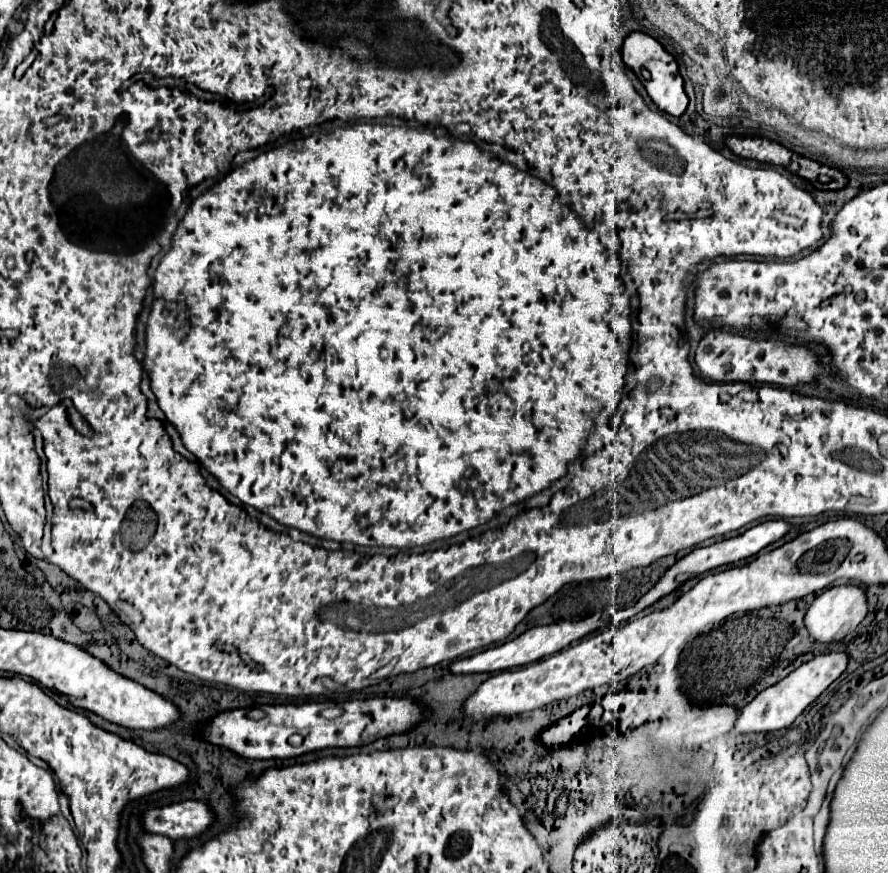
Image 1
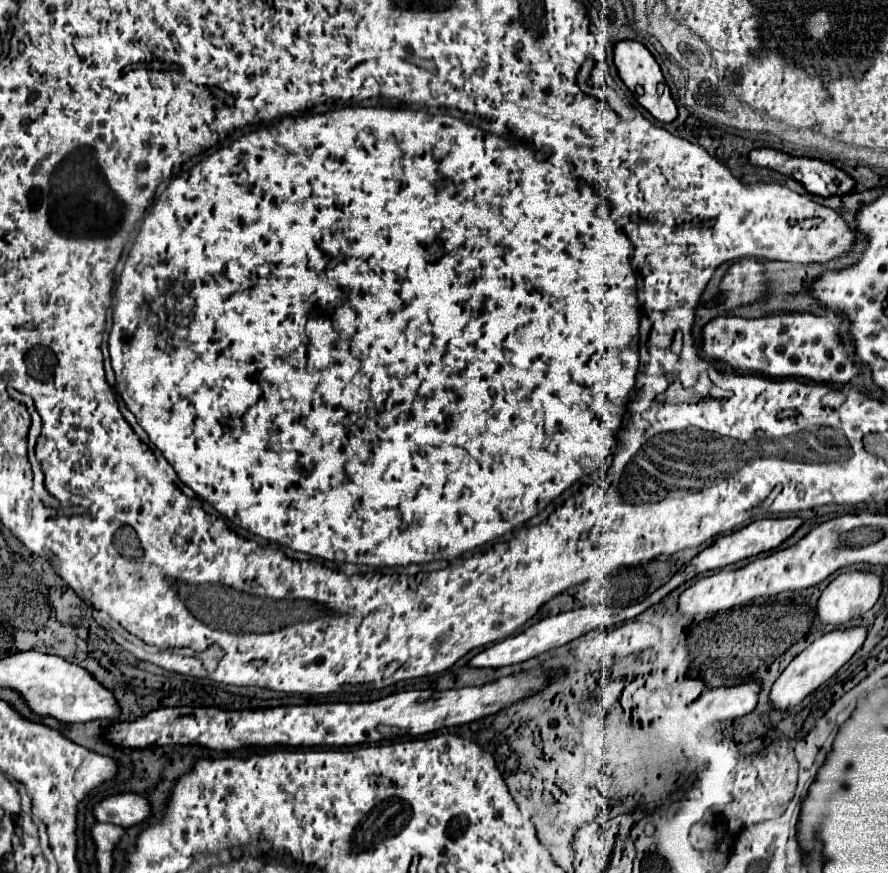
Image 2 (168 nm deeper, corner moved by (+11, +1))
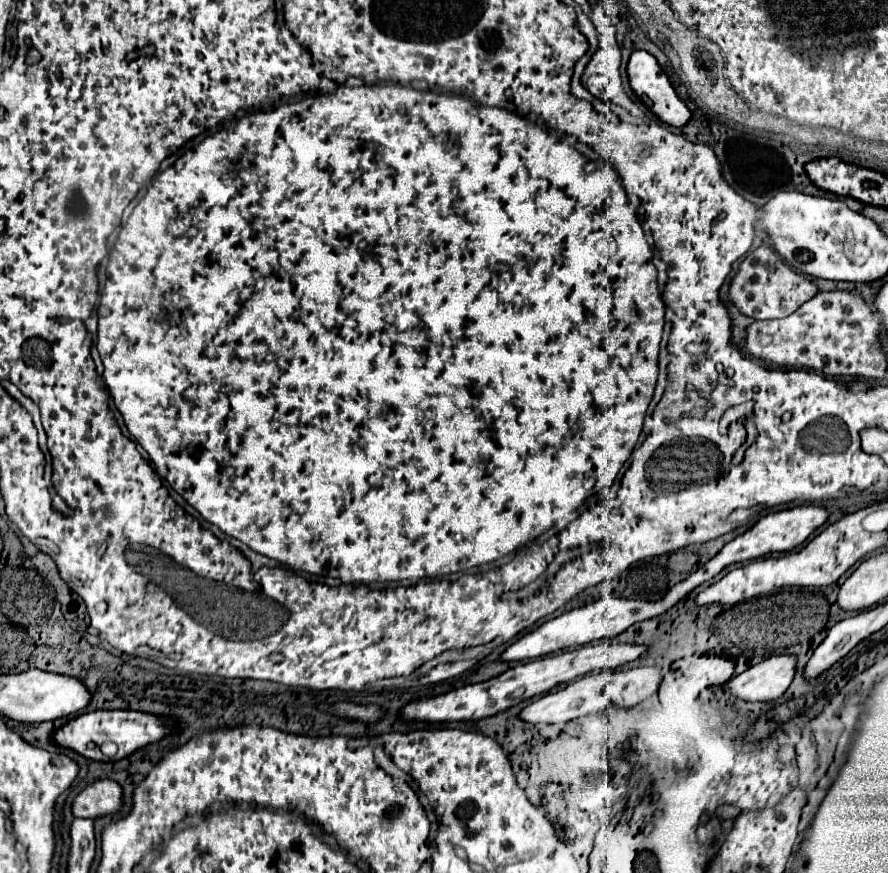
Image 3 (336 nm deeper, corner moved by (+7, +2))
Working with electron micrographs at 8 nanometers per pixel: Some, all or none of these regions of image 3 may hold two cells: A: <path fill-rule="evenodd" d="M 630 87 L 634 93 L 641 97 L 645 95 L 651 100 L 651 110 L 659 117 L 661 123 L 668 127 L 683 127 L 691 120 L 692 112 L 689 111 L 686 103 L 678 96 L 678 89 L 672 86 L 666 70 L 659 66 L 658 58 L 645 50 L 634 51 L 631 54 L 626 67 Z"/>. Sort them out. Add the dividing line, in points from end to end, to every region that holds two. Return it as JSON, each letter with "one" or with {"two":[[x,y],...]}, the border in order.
{"A":"one"}

